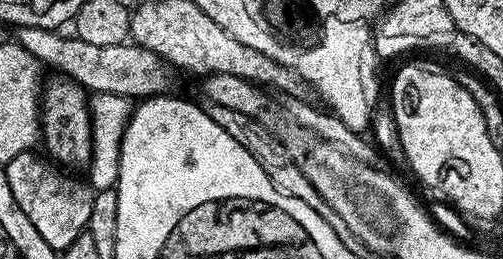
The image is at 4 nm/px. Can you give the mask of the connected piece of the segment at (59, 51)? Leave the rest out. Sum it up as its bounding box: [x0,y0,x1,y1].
[17,26,172,98]

